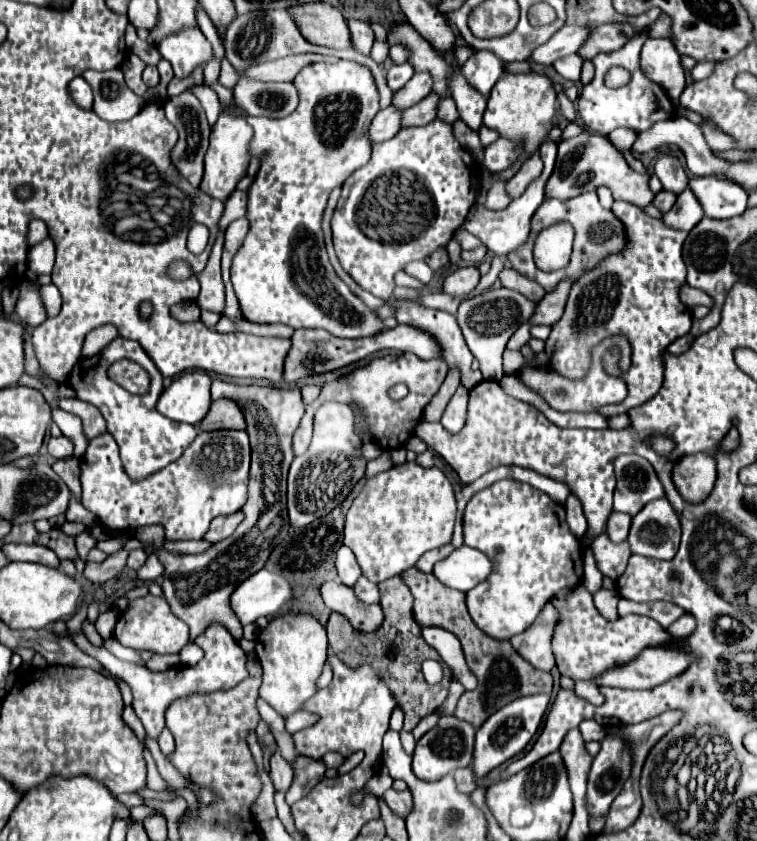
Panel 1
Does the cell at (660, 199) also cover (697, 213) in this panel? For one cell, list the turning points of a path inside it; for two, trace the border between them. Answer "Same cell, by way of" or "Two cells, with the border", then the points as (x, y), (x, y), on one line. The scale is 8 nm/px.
Two cells, with the border (664, 213), (667, 213), (668, 211), (670, 211), (670, 209), (672, 209), (674, 203), (676, 202), (677, 196)

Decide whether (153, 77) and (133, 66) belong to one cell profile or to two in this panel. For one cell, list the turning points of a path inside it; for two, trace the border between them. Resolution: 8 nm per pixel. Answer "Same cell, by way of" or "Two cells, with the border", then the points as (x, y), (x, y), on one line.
Two cells, with the border (147, 65), (143, 71), (142, 79), (145, 85), (147, 85), (147, 87), (149, 88)

